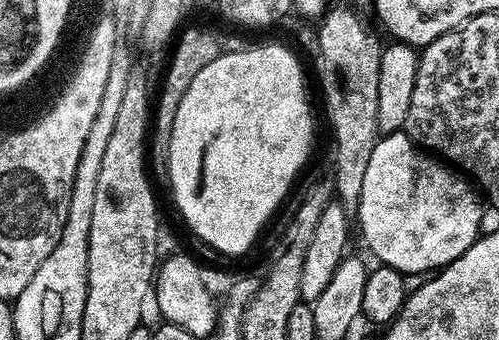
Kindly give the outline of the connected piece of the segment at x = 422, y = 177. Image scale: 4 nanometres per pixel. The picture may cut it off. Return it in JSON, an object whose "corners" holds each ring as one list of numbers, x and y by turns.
{"corners":[[402,131,384,134,378,140,375,151,371,151,355,221,361,224,361,237,369,244,370,251,377,256,380,264,412,275,425,273,428,269,440,271,468,251,481,233,482,208,478,190,464,176,458,175,436,156,426,156]]}

